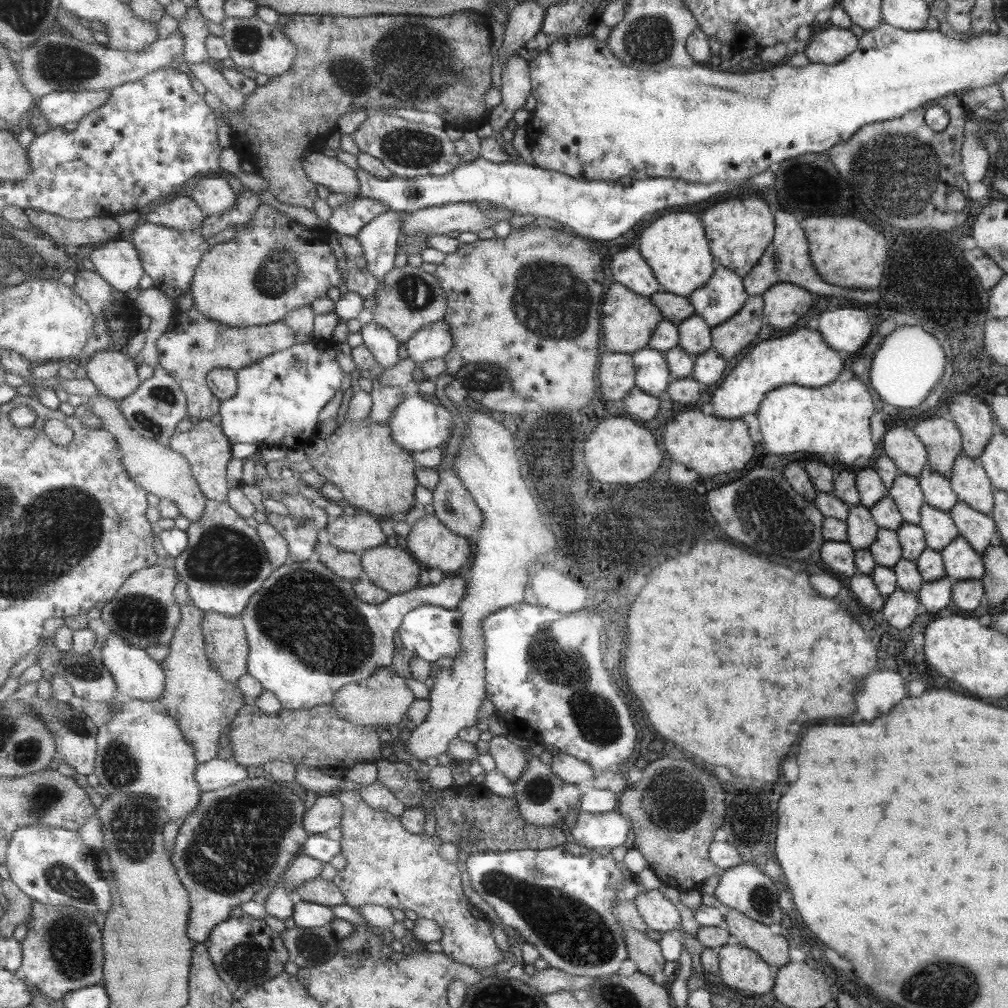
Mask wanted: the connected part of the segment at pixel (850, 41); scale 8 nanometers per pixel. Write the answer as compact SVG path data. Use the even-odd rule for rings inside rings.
M839 27L814 29L806 36L808 43L803 53L809 63L824 65L841 63L858 46L858 38L848 29Z

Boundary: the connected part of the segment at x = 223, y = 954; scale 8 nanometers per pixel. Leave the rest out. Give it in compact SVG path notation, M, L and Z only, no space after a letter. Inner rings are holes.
M249 914L231 917L218 924L211 933L210 955L219 971L222 980L236 991L238 988L250 989L266 985L275 976L286 970L290 961L290 952L284 943L282 933L267 926L264 919L257 919Z

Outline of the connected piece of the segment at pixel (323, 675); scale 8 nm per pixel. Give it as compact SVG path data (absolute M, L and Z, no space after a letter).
M321 560L290 561L274 571L241 615L250 641L248 672L281 700L284 709L332 705L335 693L346 684L369 678L381 667L392 666L397 650L395 636L410 610L425 604L457 609L466 598L467 589L468 582L463 577L447 577L438 585L415 587L406 593L392 594L383 604L369 604L357 596L352 580L339 576Z

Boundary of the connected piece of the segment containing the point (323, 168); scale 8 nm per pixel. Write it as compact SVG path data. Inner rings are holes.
M308 152L303 157L304 168L311 180L325 185L332 192L339 192L347 197L356 198L362 190L362 182L356 169L349 168L323 153Z

